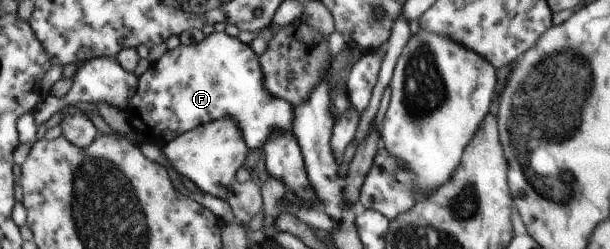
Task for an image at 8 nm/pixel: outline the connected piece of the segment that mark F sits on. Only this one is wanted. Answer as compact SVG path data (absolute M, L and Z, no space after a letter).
M226 32L213 33L197 44L181 44L174 50L165 52L165 55L153 62L151 68L139 78L139 91L129 100L125 112L129 126L143 136L146 143L161 147L173 138L203 124L215 122L219 118L231 118L239 126L247 148L261 149L271 136L271 132L292 132L293 124L293 107L265 90L259 56L253 52L250 44L243 44L239 38L231 37Z

